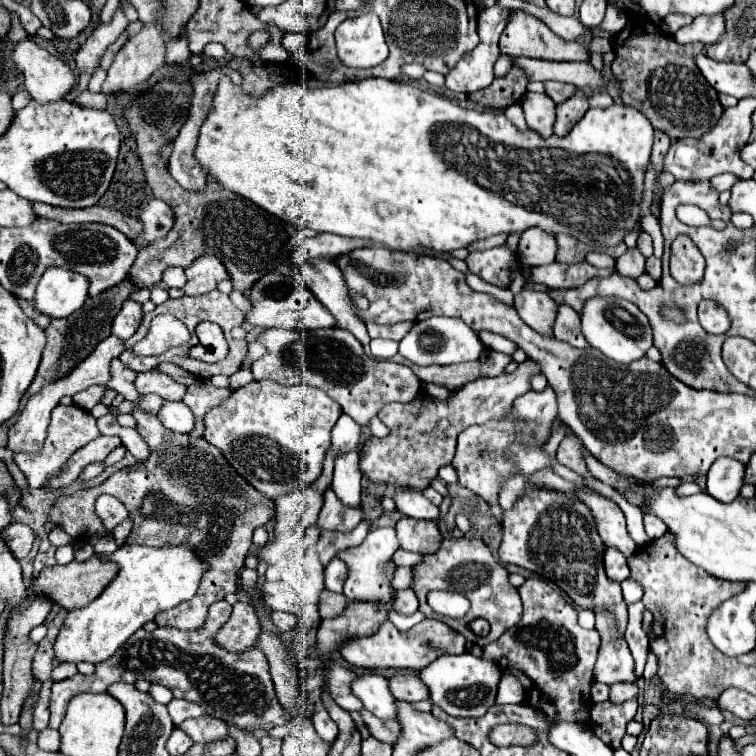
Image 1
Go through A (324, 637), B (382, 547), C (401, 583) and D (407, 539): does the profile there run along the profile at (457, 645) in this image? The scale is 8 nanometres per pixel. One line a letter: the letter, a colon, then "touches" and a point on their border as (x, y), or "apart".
A: touches (362, 635)
B: apart
C: apart
D: apart

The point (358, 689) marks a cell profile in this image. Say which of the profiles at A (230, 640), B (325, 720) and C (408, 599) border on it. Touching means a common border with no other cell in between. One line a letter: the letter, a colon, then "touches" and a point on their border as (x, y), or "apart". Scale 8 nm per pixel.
A: apart
B: apart
C: apart

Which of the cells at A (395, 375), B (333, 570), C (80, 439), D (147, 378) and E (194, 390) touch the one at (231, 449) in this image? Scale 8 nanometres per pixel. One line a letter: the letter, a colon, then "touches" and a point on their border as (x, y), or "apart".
A: touches (308, 385)
B: apart
C: apart
D: apart
E: touches (217, 405)

